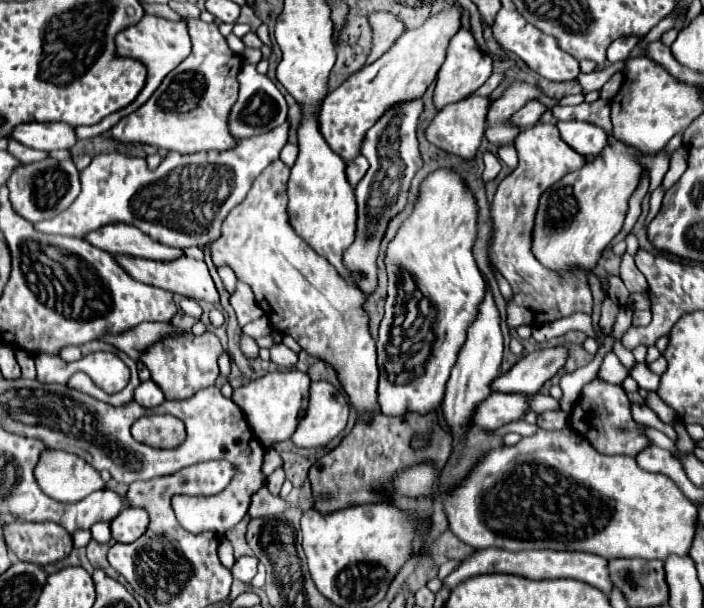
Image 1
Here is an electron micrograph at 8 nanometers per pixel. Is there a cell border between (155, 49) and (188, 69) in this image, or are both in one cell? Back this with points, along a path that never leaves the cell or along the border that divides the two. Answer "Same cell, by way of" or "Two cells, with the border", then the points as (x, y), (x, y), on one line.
Two cells, with the border (120, 121), (140, 109), (156, 92), (160, 83), (166, 78), (166, 75), (172, 69), (178, 67), (190, 55), (191, 39), (185, 22)

